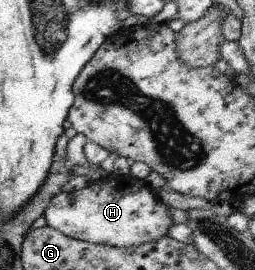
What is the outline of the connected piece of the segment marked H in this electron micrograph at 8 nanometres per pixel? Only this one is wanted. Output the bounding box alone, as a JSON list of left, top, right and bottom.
[42,177,173,248]

